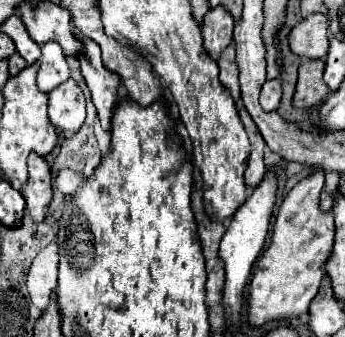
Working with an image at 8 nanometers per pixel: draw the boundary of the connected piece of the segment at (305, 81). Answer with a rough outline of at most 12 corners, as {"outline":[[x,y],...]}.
{"outline":[[323,59],[299,67],[295,107],[313,107],[327,95]]}

